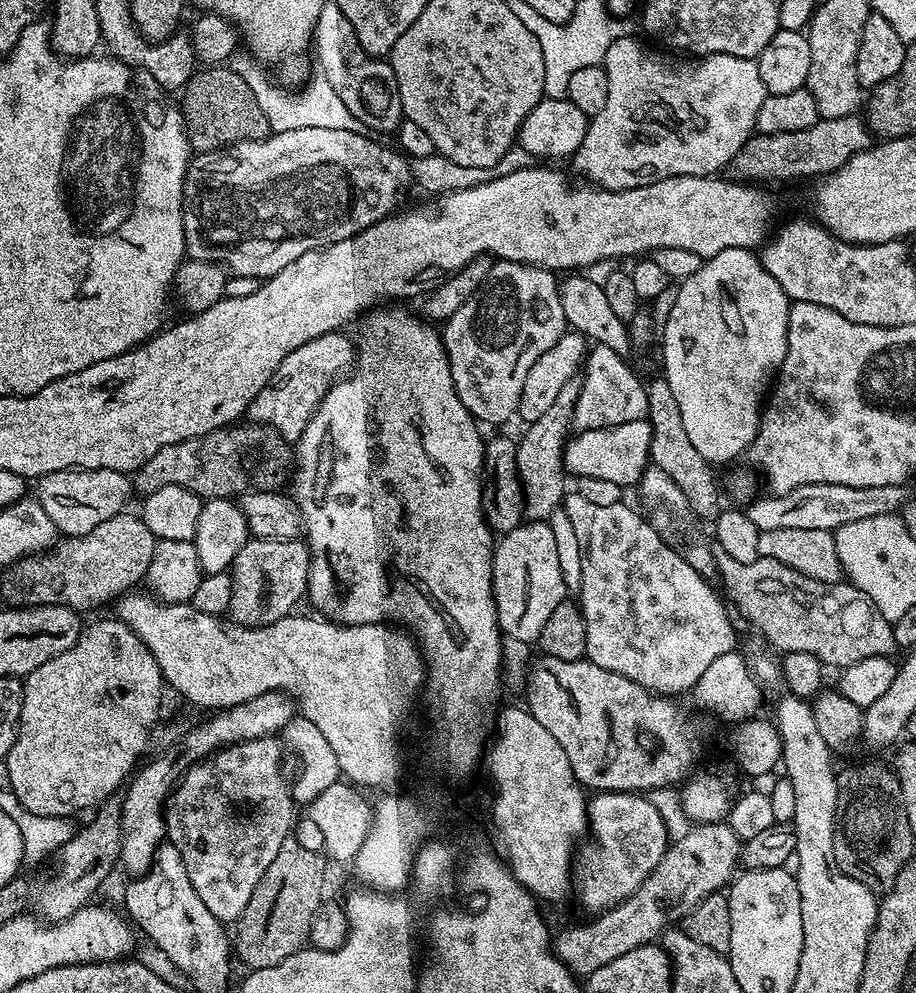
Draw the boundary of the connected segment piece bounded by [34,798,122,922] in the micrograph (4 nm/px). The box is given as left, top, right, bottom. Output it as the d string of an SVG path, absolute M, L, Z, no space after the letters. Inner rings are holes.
M116 798L109 799L107 802L99 805L98 811L95 813L97 816L85 828L81 827L70 842L66 842L60 847L58 850L60 861L56 864L56 873L41 888L39 885L38 891L34 896L34 908L37 908L35 911L45 921L65 920L70 918L70 914L74 914L78 909L85 907L95 897L92 895L103 886L104 879L112 872L112 867L117 867L120 858L120 839L122 838L122 830L120 829L121 811L121 801Z

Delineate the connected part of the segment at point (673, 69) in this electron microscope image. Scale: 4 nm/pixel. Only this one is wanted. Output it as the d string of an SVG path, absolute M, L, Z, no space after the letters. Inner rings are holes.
M631 34L618 37L606 51L602 67L608 72L610 95L606 97L606 106L602 106L602 110L598 110L598 114L591 117L586 138L582 138L582 146L578 146L575 156L571 157L570 160L570 164L573 164L578 171L585 172L592 179L589 181L617 192L618 190L630 190L638 186L646 186L675 176L716 176L719 173L719 168L727 169L731 165L732 159L738 154L738 150L742 150L744 143L756 132L758 110L762 110L762 102L769 94L762 82L762 74L758 70L755 59L747 60L734 54L710 54L699 58L677 58L667 51L664 52L655 52L654 49L647 48L642 41L635 40Z

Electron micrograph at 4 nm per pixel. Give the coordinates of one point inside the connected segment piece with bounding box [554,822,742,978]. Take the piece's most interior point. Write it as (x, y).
(703, 860)

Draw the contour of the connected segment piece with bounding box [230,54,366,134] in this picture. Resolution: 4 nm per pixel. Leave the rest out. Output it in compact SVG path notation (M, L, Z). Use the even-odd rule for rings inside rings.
M237 55L230 66L242 78L246 78L246 86L254 90L254 98L258 98L258 106L262 106L262 114L266 114L268 127L272 132L282 130L302 130L306 126L322 126L326 130L354 130L354 134L365 134L366 129L350 110L346 110L346 102L334 94L334 86L325 76L316 74L301 92L287 92L280 84L275 84L261 65L251 55ZM240 56L240 57L239 57ZM260 67L260 68L259 68Z

